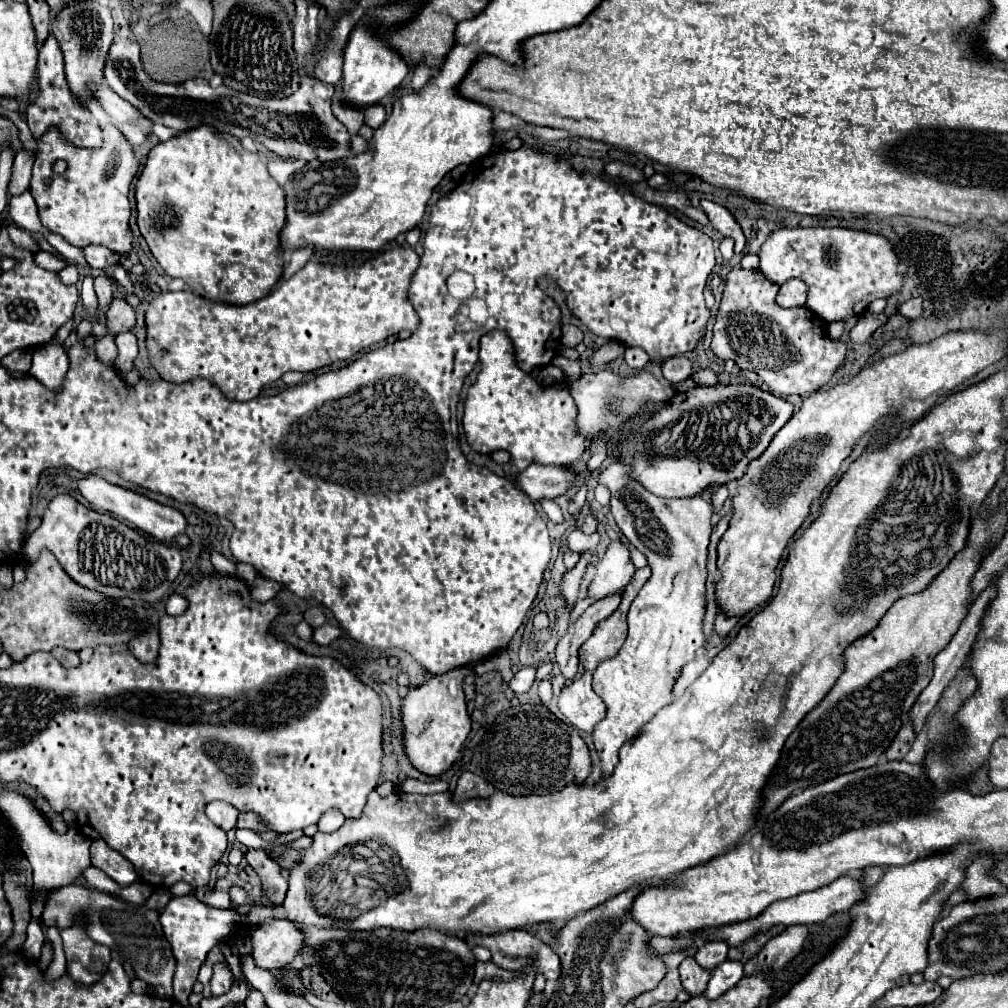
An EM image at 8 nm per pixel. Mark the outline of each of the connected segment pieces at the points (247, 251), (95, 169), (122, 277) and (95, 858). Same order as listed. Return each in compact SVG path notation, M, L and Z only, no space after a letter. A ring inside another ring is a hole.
M197 126L157 144L135 184L135 198L137 226L151 254L167 276L185 280L195 294L211 302L245 306L269 296L281 280L285 258L279 252L279 232L285 224L285 194L269 176L259 154L245 152L237 138Z
M115 124L101 126L103 144L99 148L77 148L67 144L55 128L43 134L43 140L37 140L33 178L31 178L31 194L37 202L39 218L45 228L63 236L69 244L85 248L89 244L101 244L117 254L127 254L131 250L131 204L129 204L129 188L131 180L139 170L139 160L133 154L131 144L125 140L123 132ZM65 160L67 170L63 174L55 174L55 182L49 186L43 184L47 178L53 178L53 162Z
M111 264L111 266L105 266L103 268L103 274L105 276L109 276L111 280L115 280L115 282L119 282L129 294L135 294L135 286L131 284L131 280L129 280L129 274L127 274L127 270L121 266L121 264Z
M105 840L91 842L91 866L103 870L111 880L121 886L129 886L137 880L133 864L119 852L111 850Z

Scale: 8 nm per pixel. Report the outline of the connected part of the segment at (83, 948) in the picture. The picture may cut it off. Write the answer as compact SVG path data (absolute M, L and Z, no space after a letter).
M81 924L61 930L61 938L67 956L67 974L83 986L101 980L111 960L109 950L101 944L95 944Z

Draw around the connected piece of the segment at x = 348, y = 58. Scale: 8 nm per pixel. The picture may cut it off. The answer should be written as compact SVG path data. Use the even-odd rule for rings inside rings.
M363 20L353 28L345 44L345 66L343 66L343 94L349 102L359 106L377 104L381 98L385 98L401 84L407 72L409 72L407 62L399 60L399 54L391 52L391 48L387 48L387 44L379 40L379 36L371 36Z

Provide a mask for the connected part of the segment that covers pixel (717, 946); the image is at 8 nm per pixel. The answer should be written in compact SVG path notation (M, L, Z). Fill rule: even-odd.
M707 940L705 944L699 946L693 958L697 960L699 966L713 970L715 966L727 960L727 950L729 950L729 944L725 940Z

